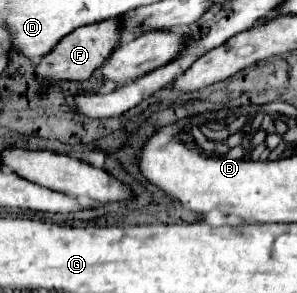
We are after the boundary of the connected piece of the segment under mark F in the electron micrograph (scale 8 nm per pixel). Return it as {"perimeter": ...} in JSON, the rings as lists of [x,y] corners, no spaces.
{"perimeter":[[[109,18],[97,24],[81,26],[75,32],[67,34],[49,54],[41,58],[41,62],[35,66],[35,76],[43,84],[57,84],[57,82],[81,82],[87,80],[113,52],[113,48],[119,44],[119,18]]]}

